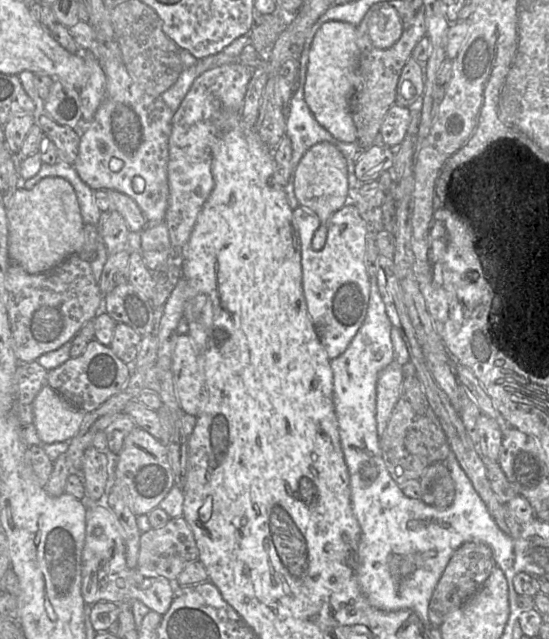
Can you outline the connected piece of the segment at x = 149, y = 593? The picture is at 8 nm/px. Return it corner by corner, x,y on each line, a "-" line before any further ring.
88,506
81,575
81,594
85,604
93,605
99,601
120,604
139,600
160,615
169,610
176,587
174,582
165,578
143,576
137,569
127,566
123,531
114,513
104,506

